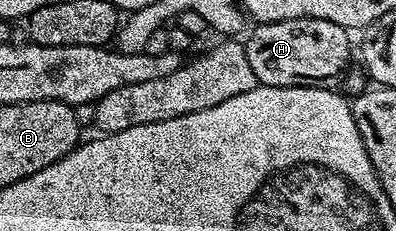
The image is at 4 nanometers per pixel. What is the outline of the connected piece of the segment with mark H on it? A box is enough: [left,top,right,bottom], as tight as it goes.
[244,18,354,86]

